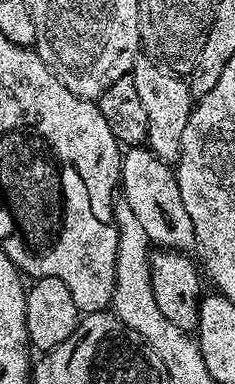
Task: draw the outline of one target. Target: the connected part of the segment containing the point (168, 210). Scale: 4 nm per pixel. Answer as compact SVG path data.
M130 146L123 151L120 196L128 202L140 226L144 226L144 234L148 234L151 245L183 254L195 247L192 218L188 218L184 198L180 198L177 171L159 160L149 147Z

